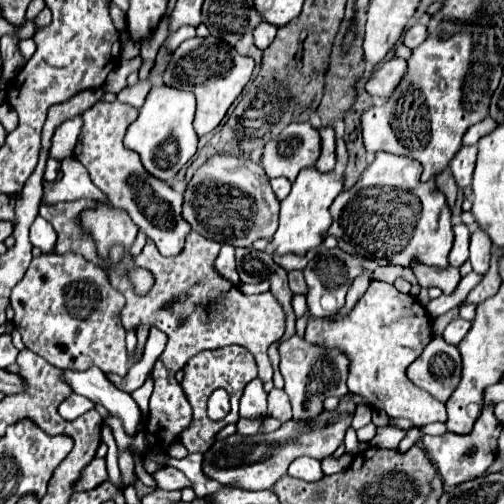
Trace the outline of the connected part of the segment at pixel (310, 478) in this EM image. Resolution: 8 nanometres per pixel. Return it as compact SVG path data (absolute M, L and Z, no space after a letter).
M296 458L290 468L288 468L288 474L292 478L300 478L300 480L306 480L306 482L316 482L320 480L324 474L322 474L322 468L320 468L320 460L312 460L312 458Z

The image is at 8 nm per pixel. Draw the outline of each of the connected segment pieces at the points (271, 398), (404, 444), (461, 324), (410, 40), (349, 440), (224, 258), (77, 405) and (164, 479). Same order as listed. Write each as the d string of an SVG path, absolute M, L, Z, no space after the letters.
M274 388L274 390L268 394L268 416L278 418L280 422L286 422L286 420L292 418L290 402L288 402L288 396L286 396L284 390Z
M410 428L410 430L406 430L406 438L400 442L398 449L400 452L406 452L418 438L422 438L422 432L420 432L418 428Z
M456 316L456 318L450 320L450 324L446 326L442 338L444 338L448 344L458 346L458 344L464 340L464 336L468 334L468 330L470 330L470 322L468 322L468 320L462 320L460 316Z
M412 24L408 26L402 42L408 46L408 48L416 48L418 44L422 44L426 40L426 26L422 24Z
M350 427L345 434L344 437L344 444L345 444L345 452L350 453L353 457L358 455L360 451L358 450L358 440L356 431Z
M226 244L222 246L216 262L214 262L214 268L220 272L220 276L224 276L226 280L230 280L234 286L238 286L238 272L236 272L236 262L234 262L234 246Z
M72 394L68 396L62 404L60 404L60 416L66 418L66 420L74 420L76 416L84 414L86 410L94 408L94 404L90 400L86 400L84 396L78 396L78 394Z
M176 468L158 470L154 474L154 480L158 482L158 488L162 488L162 490L184 490L184 488L192 486L190 480L186 480L186 476Z

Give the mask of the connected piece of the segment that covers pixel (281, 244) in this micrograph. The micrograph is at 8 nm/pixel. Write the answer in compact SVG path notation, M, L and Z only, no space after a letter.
M304 168L292 184L292 192L280 202L280 226L274 234L276 254L306 254L310 248L322 244L322 234L330 228L330 204L342 192L344 180L334 172L318 172L316 168Z

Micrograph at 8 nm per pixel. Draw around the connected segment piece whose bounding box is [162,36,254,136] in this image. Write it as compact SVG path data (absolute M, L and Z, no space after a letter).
M208 36L208 38L190 38L180 44L180 48L172 54L162 82L166 86L194 92L196 96L196 116L194 116L194 130L198 136L212 132L228 112L230 104L238 98L246 82L250 80L254 70L254 60L248 56L240 56L232 46L224 40Z

